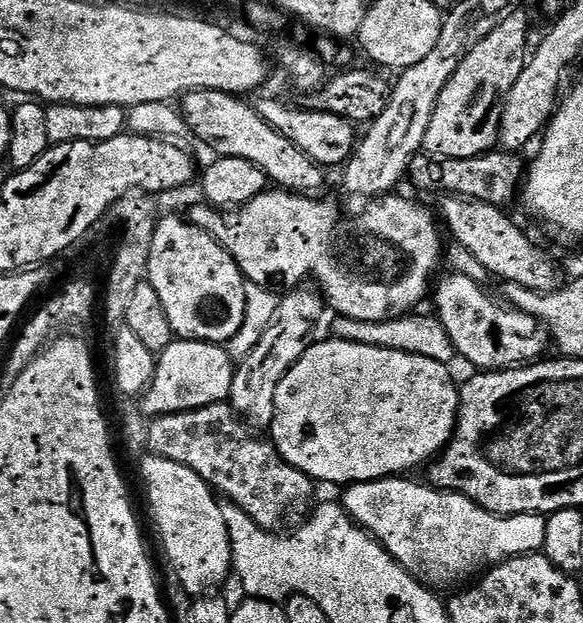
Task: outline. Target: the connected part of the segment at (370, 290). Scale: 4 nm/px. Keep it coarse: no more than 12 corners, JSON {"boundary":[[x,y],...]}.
{"boundary":[[265,190],[189,219],[252,284],[315,276],[340,317],[379,324],[428,299],[441,224],[388,194]]}

